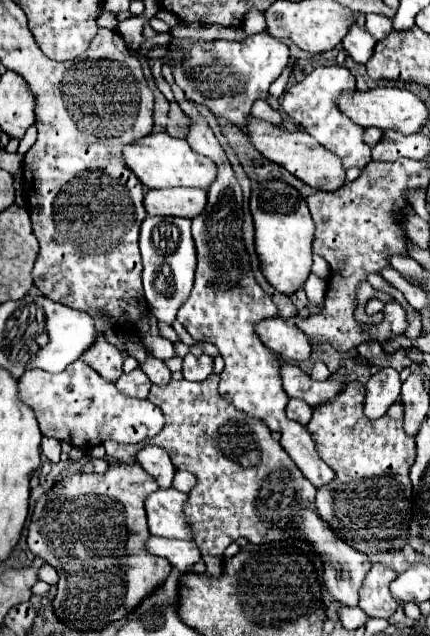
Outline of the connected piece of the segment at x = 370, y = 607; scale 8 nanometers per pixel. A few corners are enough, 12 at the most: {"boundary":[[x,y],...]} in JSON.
{"boundary":[[374,563],[360,589],[368,617],[390,619],[398,607],[388,585],[396,573]]}

